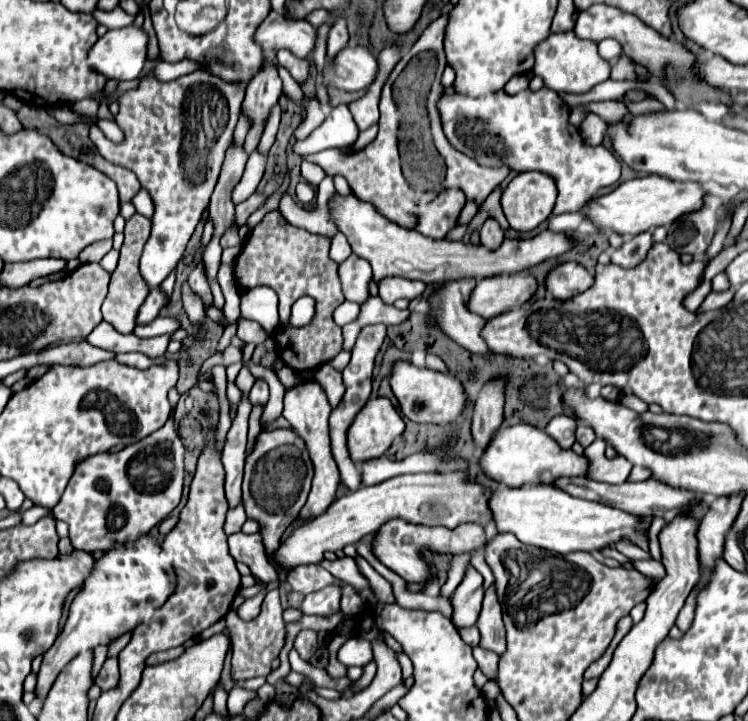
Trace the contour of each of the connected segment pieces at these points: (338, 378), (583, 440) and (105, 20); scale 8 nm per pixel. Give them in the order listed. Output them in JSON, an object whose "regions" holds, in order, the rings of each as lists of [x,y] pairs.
{"regions":[[[[322,364],[322,366],[316,370],[314,380],[316,380],[318,384],[322,384],[322,390],[326,392],[326,398],[328,398],[330,406],[336,408],[338,402],[342,400],[342,396],[344,396],[342,372],[334,370],[330,364]]],[[[580,424],[580,426],[576,428],[576,442],[582,444],[584,448],[590,446],[590,444],[594,442],[594,432],[592,432],[588,426],[582,426],[582,424]]],[[[120,6],[109,12],[96,8],[92,14],[98,18],[98,24],[104,24],[106,28],[122,28],[122,26],[132,24],[134,18],[136,18],[136,16],[128,14],[128,12],[124,12]]]]}

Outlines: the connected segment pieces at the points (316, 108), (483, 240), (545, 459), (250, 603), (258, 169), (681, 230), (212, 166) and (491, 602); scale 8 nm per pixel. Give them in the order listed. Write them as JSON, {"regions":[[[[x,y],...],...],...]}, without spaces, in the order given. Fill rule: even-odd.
{"regions":[[[[310,100],[306,120],[304,120],[304,122],[296,128],[296,132],[294,132],[296,140],[302,140],[302,136],[309,136],[311,131],[322,124],[325,118],[326,116],[324,112],[322,112],[322,108],[320,108],[320,102],[318,102],[318,100]]],[[[494,220],[484,222],[484,226],[480,228],[480,244],[492,252],[502,244],[502,240],[504,240],[504,232],[500,224]]],[[[530,424],[498,428],[478,464],[488,478],[512,488],[522,484],[552,484],[560,476],[584,476],[588,468],[588,460],[582,454],[578,456],[572,450],[562,450],[544,430]]],[[[256,580],[256,583],[260,584],[260,592],[252,597],[244,600],[236,610],[238,610],[238,616],[242,620],[252,620],[256,618],[261,610],[261,605],[264,597],[268,593],[268,584],[262,584],[262,580]]],[[[254,150],[250,154],[250,158],[248,158],[248,164],[246,164],[246,170],[244,170],[242,180],[236,184],[236,188],[232,192],[234,204],[244,202],[256,190],[262,174],[264,174],[264,166],[266,166],[266,156],[262,156],[258,150]]],[[[706,194],[706,204],[698,212],[688,212],[682,220],[668,226],[666,244],[678,254],[702,256],[712,242],[712,236],[718,226],[718,208],[724,200],[714,194]]],[[[202,70],[170,82],[160,82],[154,72],[148,72],[140,76],[138,88],[124,92],[118,100],[118,126],[126,136],[122,144],[110,142],[96,124],[90,128],[90,140],[94,140],[98,152],[112,164],[130,168],[154,200],[152,234],[140,258],[140,272],[150,288],[162,284],[182,260],[186,244],[208,206],[224,152],[232,142],[244,90],[246,84],[226,84],[226,80]]],[[[494,584],[486,590],[486,598],[484,598],[484,606],[482,612],[478,616],[476,622],[478,630],[480,630],[480,646],[486,650],[492,650],[496,654],[502,654],[506,650],[506,632],[504,632],[504,624],[502,624],[502,606],[498,602],[498,594]]]]}

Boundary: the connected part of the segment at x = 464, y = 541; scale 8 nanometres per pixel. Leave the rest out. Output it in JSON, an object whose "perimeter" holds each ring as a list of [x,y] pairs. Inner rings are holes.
{"perimeter":[[[390,520],[390,524],[384,524],[378,532],[374,532],[374,554],[376,558],[390,570],[394,570],[398,576],[402,576],[406,582],[418,582],[422,584],[424,580],[430,578],[430,568],[428,564],[418,556],[422,550],[430,552],[450,552],[450,554],[460,554],[460,552],[472,552],[478,550],[486,544],[484,528],[480,524],[458,524],[458,528],[428,528],[428,526],[414,526],[404,520]]]}

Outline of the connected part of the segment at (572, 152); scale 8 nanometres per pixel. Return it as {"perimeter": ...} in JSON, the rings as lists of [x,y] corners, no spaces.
{"perimeter":[[[540,88],[538,92],[524,90],[516,96],[504,94],[504,90],[482,96],[482,98],[468,98],[460,94],[446,94],[442,100],[438,100],[438,112],[442,120],[442,130],[448,142],[478,160],[482,166],[510,166],[516,172],[526,172],[526,170],[538,170],[544,174],[550,174],[556,184],[558,184],[558,200],[554,206],[554,214],[564,214],[564,212],[580,212],[588,200],[592,200],[600,188],[612,186],[620,178],[620,160],[614,156],[610,148],[604,146],[588,146],[578,128],[568,124],[568,114],[570,106],[564,104],[558,94],[550,88]]]}

